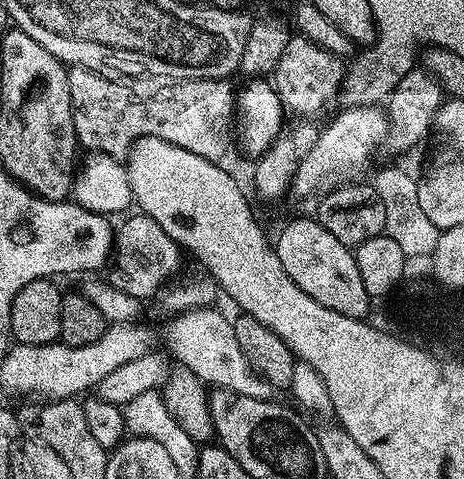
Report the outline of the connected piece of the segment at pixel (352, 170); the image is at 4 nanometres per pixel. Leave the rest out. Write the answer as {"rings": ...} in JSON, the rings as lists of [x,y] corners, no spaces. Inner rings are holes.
{"rings":[[[380,105],[351,106],[342,111],[298,159],[291,187],[295,194],[309,196],[319,190],[328,192],[360,179],[357,177],[368,168],[373,153],[388,139],[389,116]]]}

